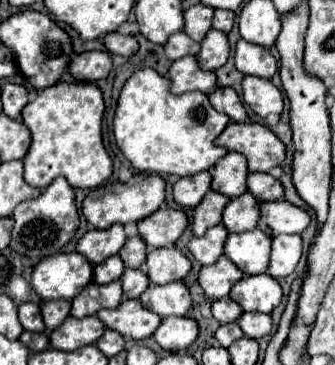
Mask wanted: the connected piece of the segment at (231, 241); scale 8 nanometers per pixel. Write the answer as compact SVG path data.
M259 228L241 234L229 234L225 242L225 256L233 260L233 264L237 264L239 270L247 276L267 272L269 250L271 238Z

